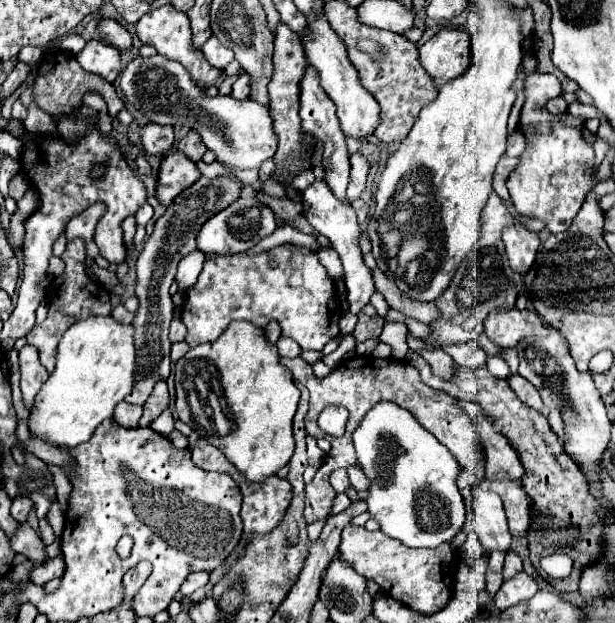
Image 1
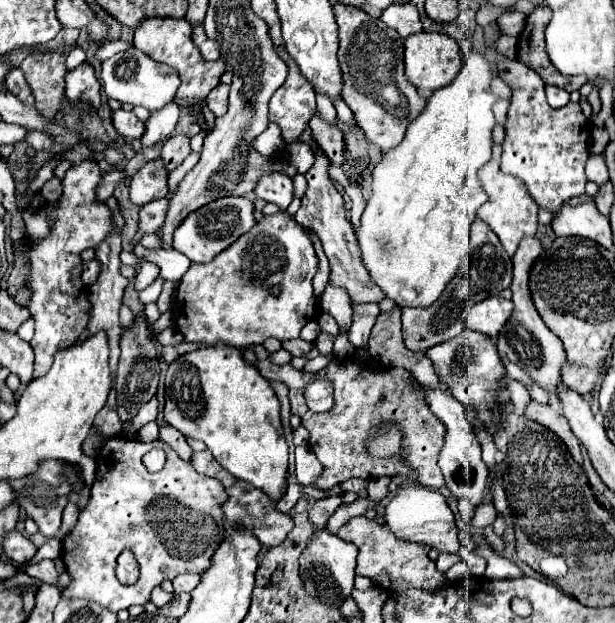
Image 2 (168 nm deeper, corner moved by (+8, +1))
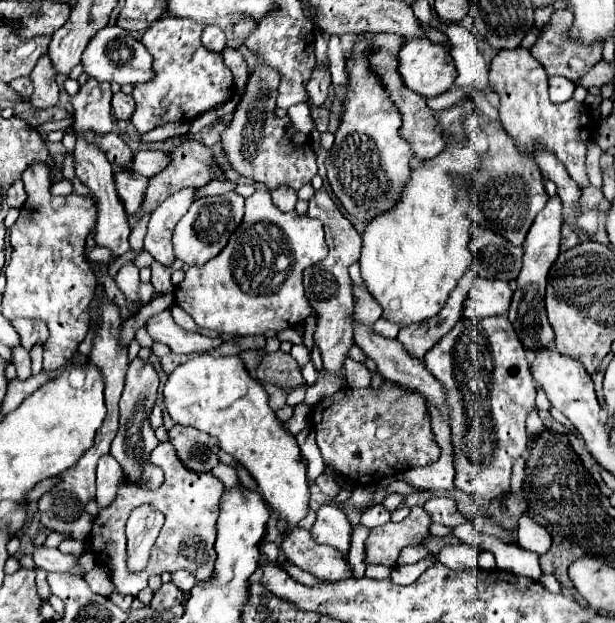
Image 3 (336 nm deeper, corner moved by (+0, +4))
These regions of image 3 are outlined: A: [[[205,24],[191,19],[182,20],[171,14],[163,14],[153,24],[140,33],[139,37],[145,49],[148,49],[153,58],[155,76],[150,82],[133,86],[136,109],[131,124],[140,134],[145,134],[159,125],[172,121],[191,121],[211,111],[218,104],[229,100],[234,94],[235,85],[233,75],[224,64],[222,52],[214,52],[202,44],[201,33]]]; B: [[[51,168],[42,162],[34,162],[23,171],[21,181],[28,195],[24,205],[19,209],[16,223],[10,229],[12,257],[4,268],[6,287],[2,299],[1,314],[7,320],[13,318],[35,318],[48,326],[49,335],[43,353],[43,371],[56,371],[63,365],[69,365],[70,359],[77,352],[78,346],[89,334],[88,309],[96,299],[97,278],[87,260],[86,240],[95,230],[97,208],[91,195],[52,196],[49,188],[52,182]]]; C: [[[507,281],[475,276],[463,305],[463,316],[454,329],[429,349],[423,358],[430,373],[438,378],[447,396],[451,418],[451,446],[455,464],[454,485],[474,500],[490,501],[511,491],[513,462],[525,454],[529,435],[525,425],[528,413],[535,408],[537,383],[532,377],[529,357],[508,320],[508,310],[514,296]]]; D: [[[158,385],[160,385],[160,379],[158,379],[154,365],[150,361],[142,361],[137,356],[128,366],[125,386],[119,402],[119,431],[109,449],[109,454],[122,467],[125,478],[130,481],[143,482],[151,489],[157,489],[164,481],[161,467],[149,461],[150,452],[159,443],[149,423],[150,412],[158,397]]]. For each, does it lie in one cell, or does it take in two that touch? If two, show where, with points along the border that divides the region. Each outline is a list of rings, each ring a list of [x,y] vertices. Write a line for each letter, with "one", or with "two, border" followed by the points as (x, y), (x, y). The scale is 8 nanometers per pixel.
A: one
B: one
C: two, border (463, 316), (471, 319), (501, 314), (506, 316)
D: one

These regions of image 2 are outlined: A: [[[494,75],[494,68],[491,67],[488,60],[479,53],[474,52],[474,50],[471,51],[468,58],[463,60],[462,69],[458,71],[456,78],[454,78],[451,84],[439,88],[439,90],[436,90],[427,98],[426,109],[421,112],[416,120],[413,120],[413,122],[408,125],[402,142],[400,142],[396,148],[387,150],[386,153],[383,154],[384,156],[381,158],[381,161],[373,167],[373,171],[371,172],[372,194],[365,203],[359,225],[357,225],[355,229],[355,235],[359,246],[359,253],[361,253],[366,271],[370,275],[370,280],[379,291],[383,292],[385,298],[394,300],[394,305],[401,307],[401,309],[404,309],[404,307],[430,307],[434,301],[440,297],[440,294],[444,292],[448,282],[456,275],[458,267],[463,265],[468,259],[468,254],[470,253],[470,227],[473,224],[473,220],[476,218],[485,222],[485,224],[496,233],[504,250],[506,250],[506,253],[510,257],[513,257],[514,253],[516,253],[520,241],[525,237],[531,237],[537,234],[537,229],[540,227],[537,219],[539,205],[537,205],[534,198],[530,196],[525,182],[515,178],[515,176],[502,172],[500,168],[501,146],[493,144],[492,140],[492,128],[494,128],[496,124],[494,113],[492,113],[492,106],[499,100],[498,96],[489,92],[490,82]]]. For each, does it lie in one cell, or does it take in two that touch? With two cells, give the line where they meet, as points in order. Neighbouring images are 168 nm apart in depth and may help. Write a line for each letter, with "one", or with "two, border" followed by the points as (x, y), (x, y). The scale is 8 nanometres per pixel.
A: two, border (493, 144), (491, 155), (478, 171), (479, 180), (487, 199), (476, 211), (477, 217)

